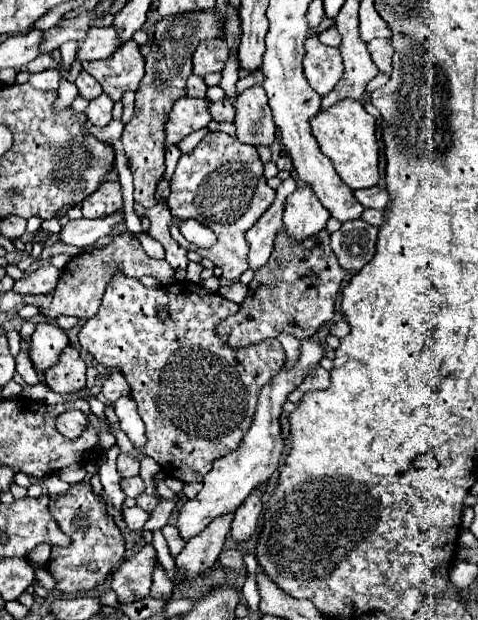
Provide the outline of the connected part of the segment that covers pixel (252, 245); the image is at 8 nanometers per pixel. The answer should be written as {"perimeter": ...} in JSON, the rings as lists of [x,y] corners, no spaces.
{"perimeter":[[[285,179],[283,185],[277,189],[277,197],[269,211],[245,233],[247,245],[249,245],[249,269],[259,269],[267,265],[271,251],[273,251],[273,235],[277,233],[277,227],[283,225],[283,209],[285,209],[285,199],[297,189],[295,179]]]}

